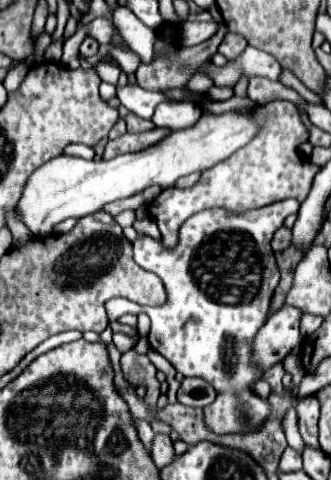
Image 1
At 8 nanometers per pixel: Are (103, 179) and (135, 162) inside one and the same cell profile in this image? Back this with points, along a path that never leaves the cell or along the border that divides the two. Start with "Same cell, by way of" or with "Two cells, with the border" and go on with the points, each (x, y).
Same cell, by way of (119, 177)

